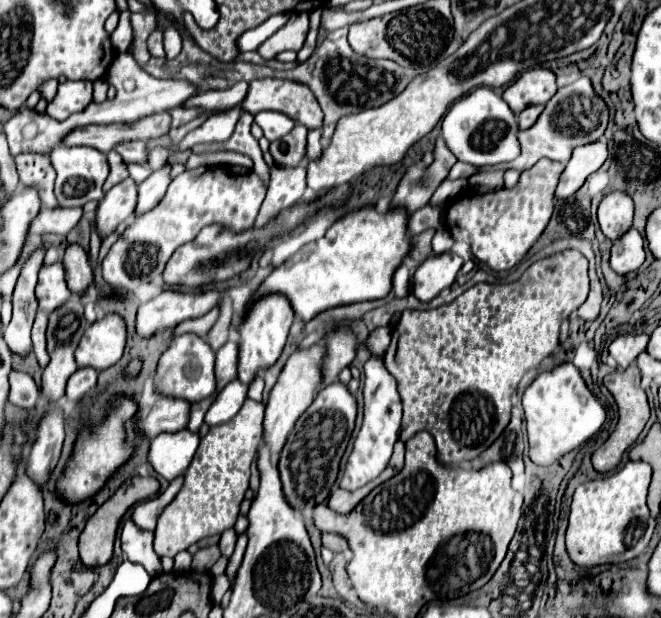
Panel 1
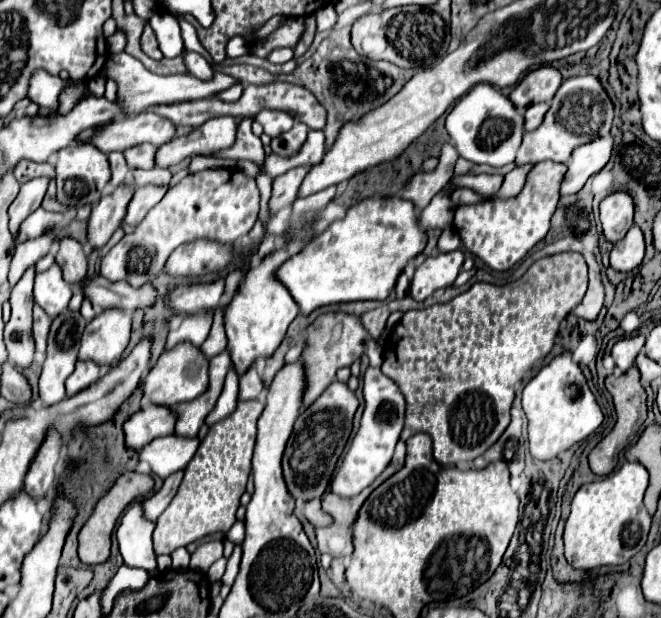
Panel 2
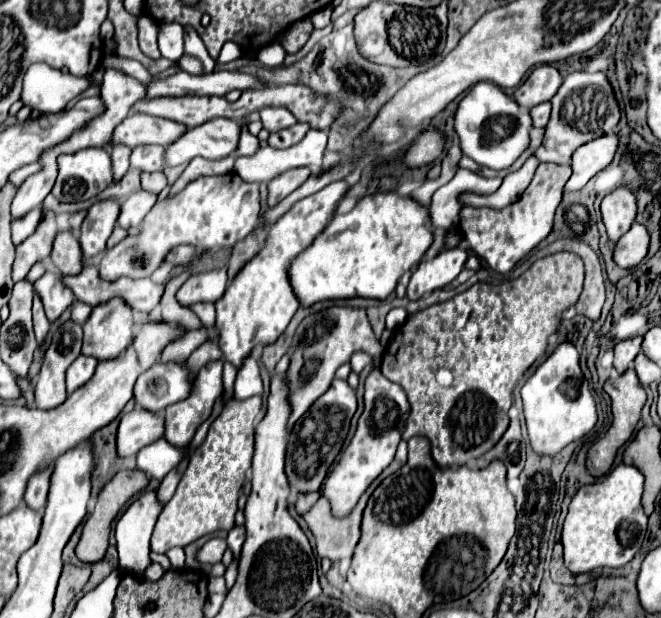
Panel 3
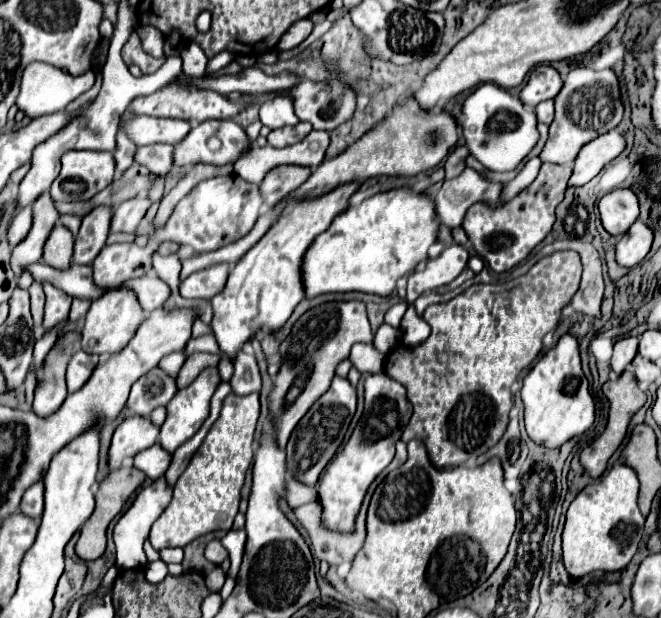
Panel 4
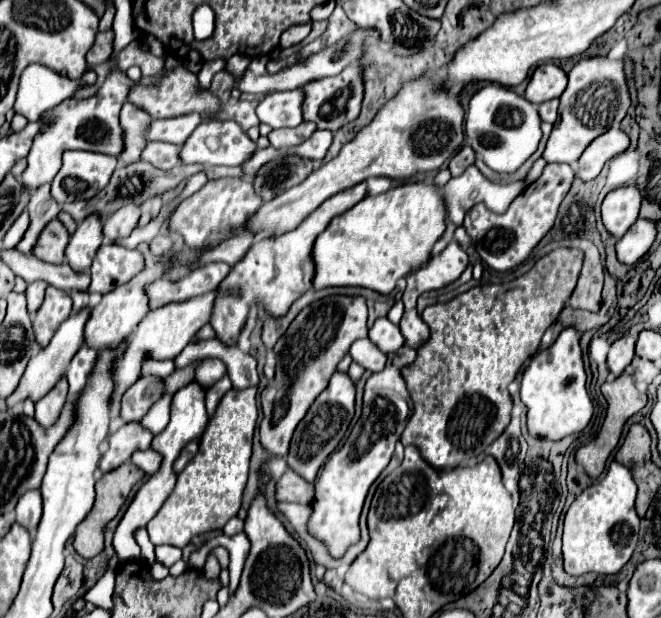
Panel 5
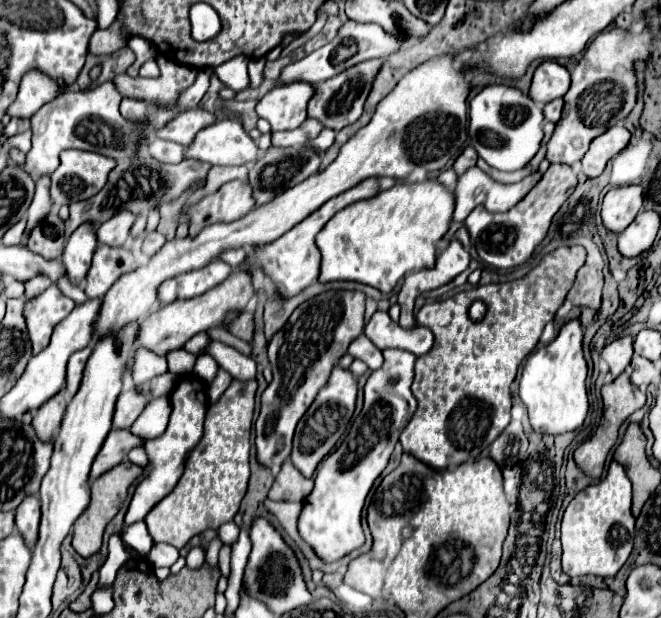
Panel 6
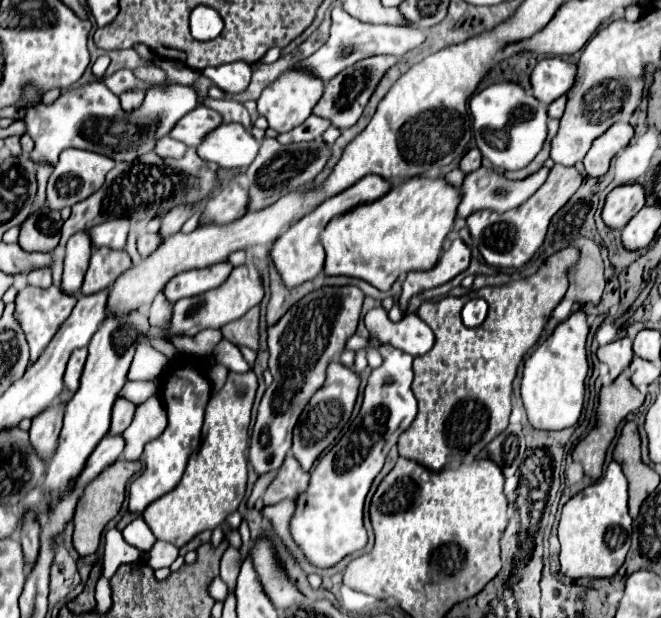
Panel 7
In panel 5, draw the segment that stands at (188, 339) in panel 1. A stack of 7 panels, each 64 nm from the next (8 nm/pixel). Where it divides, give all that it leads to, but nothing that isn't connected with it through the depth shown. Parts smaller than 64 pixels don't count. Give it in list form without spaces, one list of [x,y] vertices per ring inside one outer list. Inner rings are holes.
[[[148,376],[148,378],[142,378],[136,384],[132,384],[120,400],[122,422],[126,422],[126,424],[138,422],[162,394],[164,394],[164,386],[162,386],[160,378],[156,378],[156,376]]]

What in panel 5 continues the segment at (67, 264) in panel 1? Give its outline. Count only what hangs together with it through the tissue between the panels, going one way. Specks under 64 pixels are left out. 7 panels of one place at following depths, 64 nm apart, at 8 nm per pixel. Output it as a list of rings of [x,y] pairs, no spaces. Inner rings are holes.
[[[56,218],[48,222],[48,228],[40,232],[40,240],[36,242],[34,254],[50,264],[62,264],[64,262],[64,248],[68,244],[68,232],[64,224]]]

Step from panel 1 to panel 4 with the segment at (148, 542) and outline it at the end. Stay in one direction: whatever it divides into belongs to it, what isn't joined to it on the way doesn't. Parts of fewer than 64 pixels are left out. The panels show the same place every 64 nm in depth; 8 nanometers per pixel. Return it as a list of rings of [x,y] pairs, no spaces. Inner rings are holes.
[[[160,476],[150,486],[142,488],[138,492],[136,500],[124,512],[124,516],[118,520],[118,524],[114,528],[114,544],[116,544],[116,554],[118,554],[118,560],[116,560],[118,568],[138,568],[138,566],[146,566],[144,540],[148,538],[148,532],[150,532],[152,522],[164,512],[164,508],[168,506],[170,498],[172,498],[172,486],[166,482],[166,476]]]

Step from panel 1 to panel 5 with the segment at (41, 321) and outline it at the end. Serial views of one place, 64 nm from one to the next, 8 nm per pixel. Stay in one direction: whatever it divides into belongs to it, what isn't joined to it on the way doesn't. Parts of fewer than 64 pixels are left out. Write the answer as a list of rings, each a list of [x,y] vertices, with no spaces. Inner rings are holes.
[[[38,280],[38,282],[32,282],[28,284],[26,288],[26,300],[28,300],[28,310],[34,312],[34,308],[40,308],[40,302],[44,300],[44,290],[46,290],[46,282]]]

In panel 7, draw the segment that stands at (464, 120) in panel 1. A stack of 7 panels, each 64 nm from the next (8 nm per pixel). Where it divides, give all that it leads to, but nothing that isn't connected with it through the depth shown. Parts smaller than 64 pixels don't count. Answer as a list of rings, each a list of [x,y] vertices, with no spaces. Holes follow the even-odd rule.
[[[498,82],[484,88],[470,98],[470,112],[474,120],[472,128],[478,150],[494,166],[502,166],[506,170],[518,170],[528,166],[542,150],[548,136],[548,108],[532,94],[524,92],[520,84]]]

